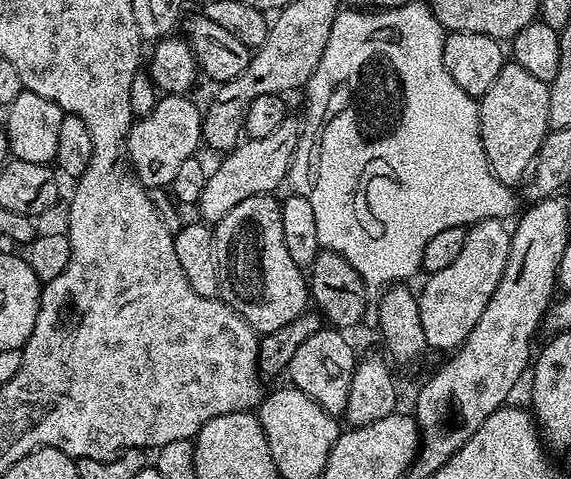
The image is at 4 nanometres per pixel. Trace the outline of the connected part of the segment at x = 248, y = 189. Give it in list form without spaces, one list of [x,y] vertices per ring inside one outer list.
[[[284,121],[274,132],[264,136],[263,139],[247,137],[222,158],[218,167],[209,171],[202,198],[196,207],[200,212],[201,221],[207,224],[216,224],[240,200],[248,200],[248,196],[257,194],[274,194],[277,186],[286,178],[290,165],[294,162],[294,153],[298,150],[298,130]]]

